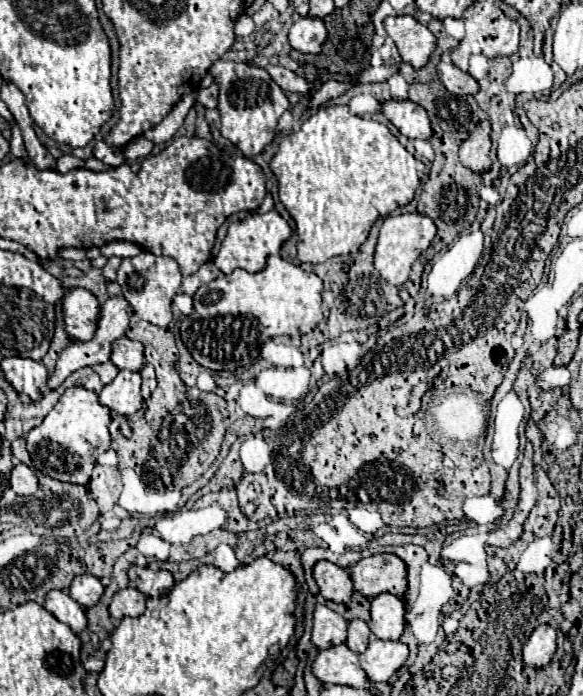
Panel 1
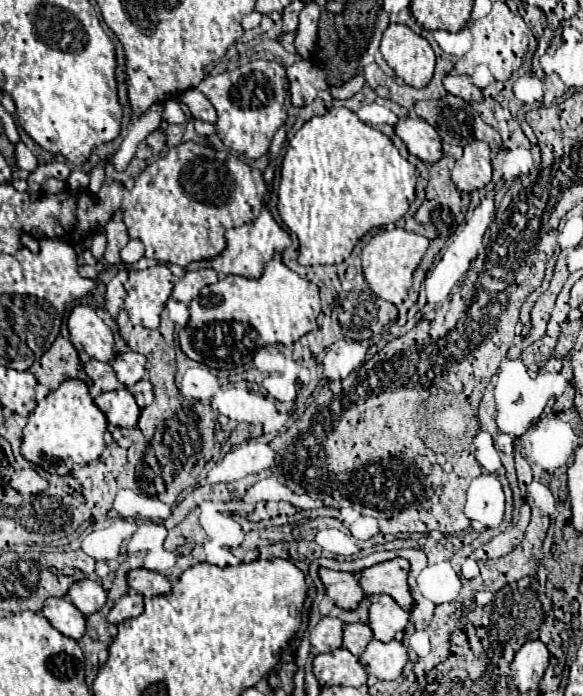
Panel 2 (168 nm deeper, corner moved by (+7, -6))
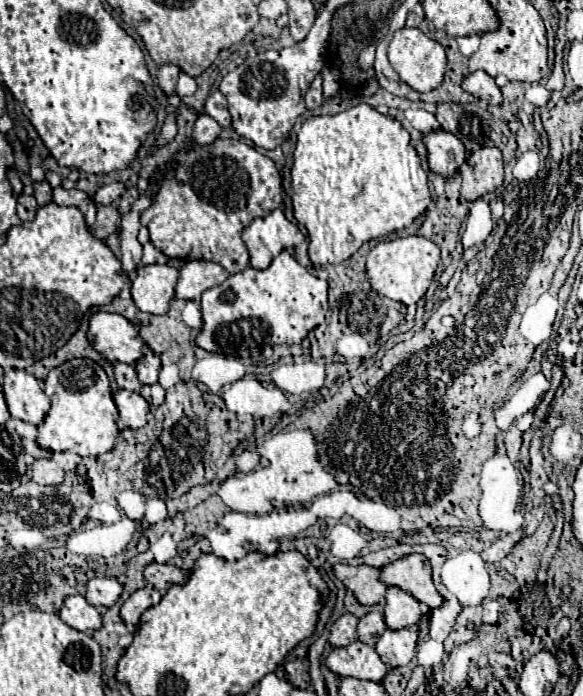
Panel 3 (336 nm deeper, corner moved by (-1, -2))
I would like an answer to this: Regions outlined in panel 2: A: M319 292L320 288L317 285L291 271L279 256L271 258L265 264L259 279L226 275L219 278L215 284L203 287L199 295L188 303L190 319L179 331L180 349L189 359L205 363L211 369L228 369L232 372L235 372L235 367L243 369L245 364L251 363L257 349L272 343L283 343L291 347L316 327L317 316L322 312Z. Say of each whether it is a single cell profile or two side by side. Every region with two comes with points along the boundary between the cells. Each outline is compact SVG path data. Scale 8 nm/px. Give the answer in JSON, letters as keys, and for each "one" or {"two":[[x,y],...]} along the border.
{"A":"one"}

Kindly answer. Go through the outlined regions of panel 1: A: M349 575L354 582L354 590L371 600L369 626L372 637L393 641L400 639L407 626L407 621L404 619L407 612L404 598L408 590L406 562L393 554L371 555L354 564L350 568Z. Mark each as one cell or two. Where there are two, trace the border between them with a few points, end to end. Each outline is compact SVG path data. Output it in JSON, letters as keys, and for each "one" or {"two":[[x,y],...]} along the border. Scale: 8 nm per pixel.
{"A":{"two":[[370,599],[381,592],[391,592],[403,599]]}}

